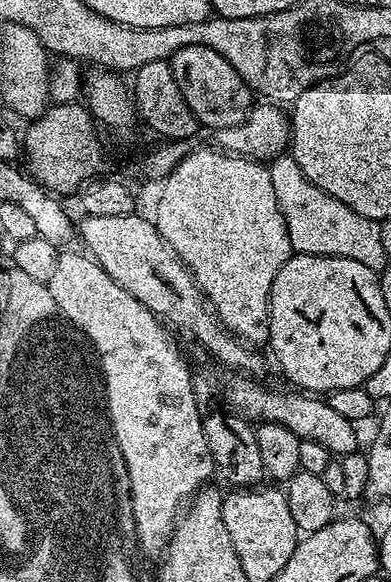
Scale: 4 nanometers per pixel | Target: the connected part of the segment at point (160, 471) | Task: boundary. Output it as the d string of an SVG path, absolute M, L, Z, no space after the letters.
M66 249L59 253L59 271L54 277L54 303L62 316L70 315L79 325L85 326L85 341L94 345L98 353L96 362L101 366L102 378L106 382L105 411L131 482L138 544L146 558L158 558L161 554L163 557L164 552L169 551L180 511L216 473L212 456L206 453L208 440L204 440L203 411L198 410L200 398L194 393L192 370L186 367L173 340L166 335L167 327L151 310L144 308L136 296L128 296L128 292L124 292L124 288L120 288L120 284L116 284L116 280L112 280L112 276L108 276L89 253L81 253Z

